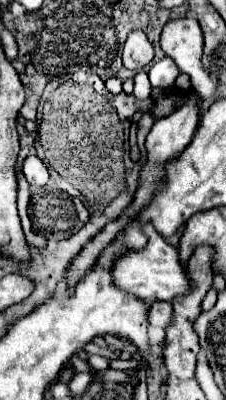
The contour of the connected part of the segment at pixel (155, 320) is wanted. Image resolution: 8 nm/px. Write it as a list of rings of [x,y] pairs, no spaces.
[[[153,302],[151,310],[149,310],[149,322],[151,322],[151,326],[167,328],[171,324],[171,316],[173,316],[171,302]]]

